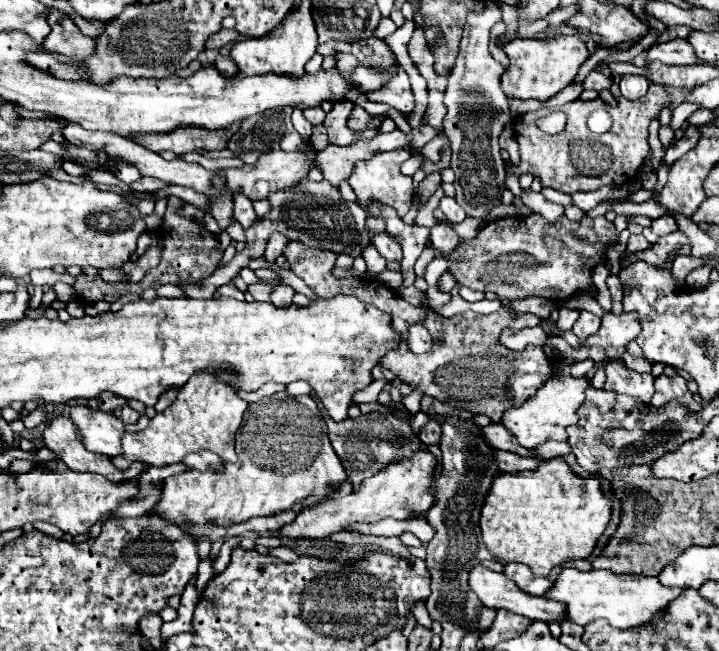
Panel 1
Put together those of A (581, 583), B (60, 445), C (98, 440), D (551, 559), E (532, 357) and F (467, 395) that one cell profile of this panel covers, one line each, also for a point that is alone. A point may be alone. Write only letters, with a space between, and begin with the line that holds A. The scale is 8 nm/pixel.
A
B
C
D
E F

